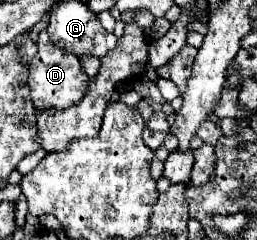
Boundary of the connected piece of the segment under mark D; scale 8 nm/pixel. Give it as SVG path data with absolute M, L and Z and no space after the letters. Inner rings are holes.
M44 29L38 39L38 53L30 63L30 77L28 77L28 87L32 91L32 103L36 109L66 109L74 103L80 101L82 93L86 91L86 81L88 75L82 71L80 61L76 57L60 47L54 47L54 43L48 37L48 31Z

